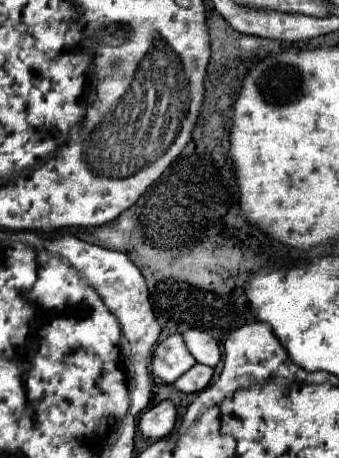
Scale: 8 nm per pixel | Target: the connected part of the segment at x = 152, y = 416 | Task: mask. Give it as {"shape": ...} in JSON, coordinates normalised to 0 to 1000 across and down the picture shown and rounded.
{"shape":[[[484,873],[413,908],[407,934],[425,956],[472,961],[507,943],[519,926],[519,891],[501,873]]]}

